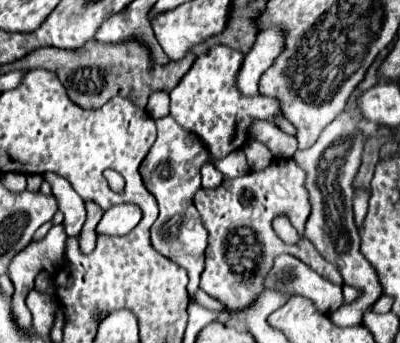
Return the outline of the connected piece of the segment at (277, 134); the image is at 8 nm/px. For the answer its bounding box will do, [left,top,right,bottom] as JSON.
[249,120,297,160]

